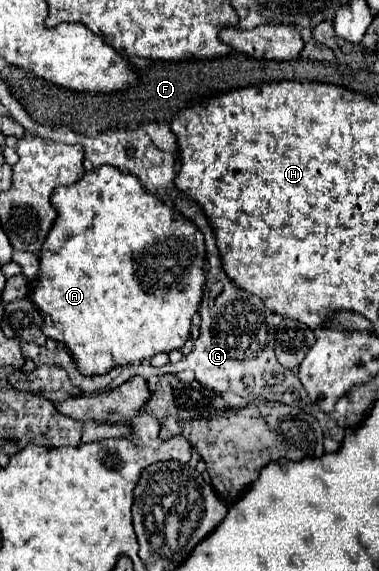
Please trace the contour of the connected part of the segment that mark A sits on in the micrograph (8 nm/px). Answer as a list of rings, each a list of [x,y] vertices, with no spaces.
[[[103,164],[101,168],[95,168],[91,172],[87,172],[79,182],[71,184],[71,186],[59,186],[53,196],[51,202],[57,210],[57,220],[45,240],[45,246],[41,248],[41,278],[35,282],[33,288],[33,302],[39,306],[43,314],[43,332],[47,338],[53,338],[57,342],[65,342],[67,348],[71,350],[75,364],[79,368],[81,374],[85,376],[93,376],[93,374],[107,374],[111,368],[115,366],[125,366],[125,364],[137,364],[145,358],[151,358],[155,354],[161,352],[171,352],[175,348],[181,348],[189,336],[191,336],[191,318],[193,314],[199,310],[201,306],[201,298],[205,292],[205,260],[207,260],[207,250],[205,250],[205,240],[203,240],[203,232],[191,222],[187,220],[179,210],[169,208],[163,200],[159,200],[157,196],[149,194],[137,176],[133,174],[125,174],[121,170],[117,170],[115,166]]]

